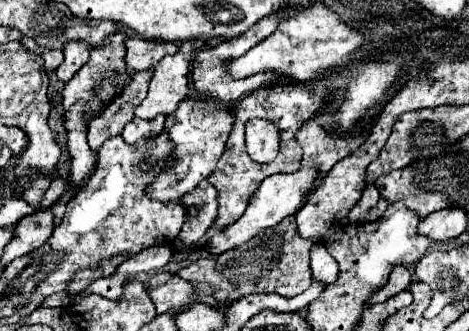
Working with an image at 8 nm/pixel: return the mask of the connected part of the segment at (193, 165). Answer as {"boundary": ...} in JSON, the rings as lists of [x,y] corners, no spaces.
{"boundary":[[[186,98],[184,102],[180,102],[178,110],[166,118],[164,126],[176,148],[166,162],[166,170],[156,178],[152,186],[148,186],[146,194],[150,198],[168,202],[180,200],[186,192],[192,192],[204,178],[208,178],[208,174],[214,172],[220,156],[224,154],[226,140],[234,122],[236,116],[232,108],[224,108],[224,104],[212,98]]]}

